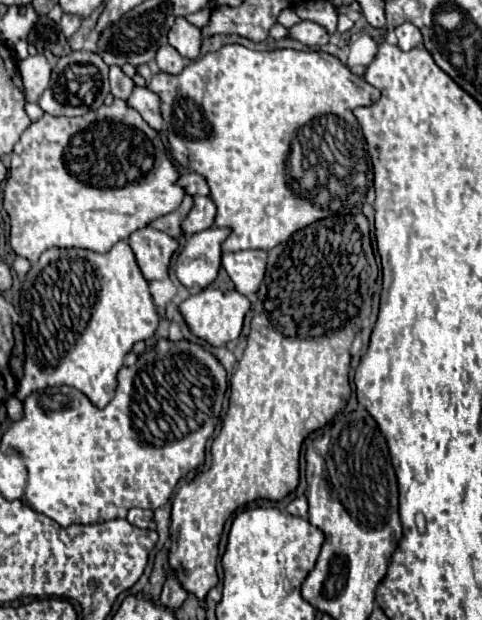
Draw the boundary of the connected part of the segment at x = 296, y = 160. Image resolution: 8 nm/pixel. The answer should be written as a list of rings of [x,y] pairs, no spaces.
[[[224,45],[214,53],[206,53],[202,59],[190,63],[184,67],[182,73],[170,75],[170,73],[156,73],[148,85],[150,91],[154,91],[160,97],[160,111],[166,125],[166,137],[170,145],[172,159],[202,175],[210,187],[210,199],[214,201],[218,213],[214,219],[216,227],[228,227],[232,233],[222,243],[222,251],[242,251],[242,249],[262,249],[270,251],[278,243],[284,243],[290,239],[290,235],[314,221],[320,221],[330,215],[348,215],[348,213],[360,213],[364,203],[374,203],[374,173],[372,163],[366,153],[366,139],[362,135],[360,123],[354,117],[354,109],[360,105],[372,105],[380,99],[380,91],[372,85],[368,85],[362,77],[350,73],[350,69],[340,63],[334,55],[322,53],[322,51],[296,51],[296,49],[274,49],[274,51],[252,51],[244,45]]]

